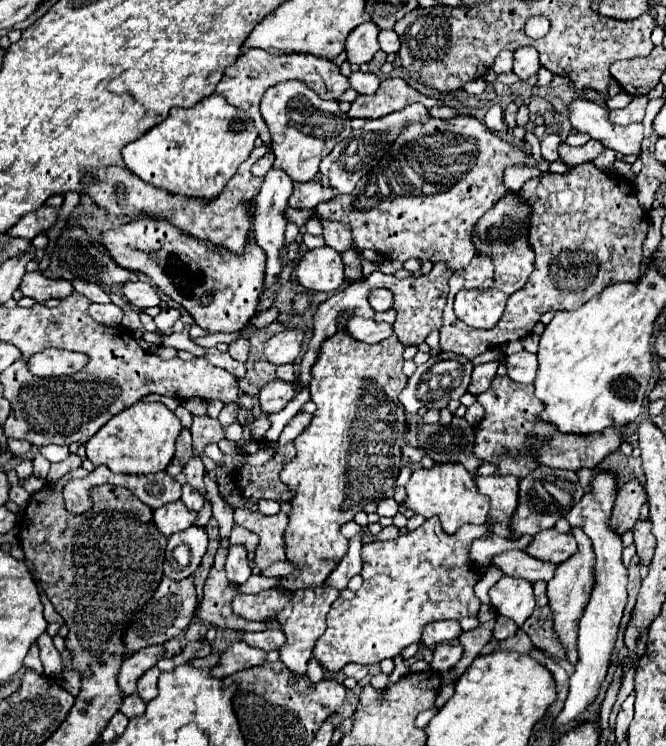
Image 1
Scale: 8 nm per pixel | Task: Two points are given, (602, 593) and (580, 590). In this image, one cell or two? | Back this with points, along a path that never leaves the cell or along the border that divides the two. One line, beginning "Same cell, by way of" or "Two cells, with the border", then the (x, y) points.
Two cells, with the border (588, 537), (589, 540), (592, 540), (593, 545), (593, 576), (595, 586), (593, 586), (584, 612), (577, 620), (577, 645)

